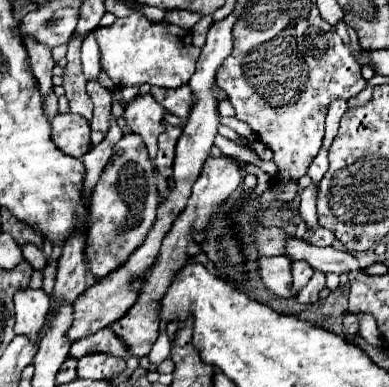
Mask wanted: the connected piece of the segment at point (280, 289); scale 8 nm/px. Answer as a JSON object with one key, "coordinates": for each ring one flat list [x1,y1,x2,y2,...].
{"coordinates":[[259,256,259,278,263,284,277,296,293,298,291,296,291,260,287,256]]}

